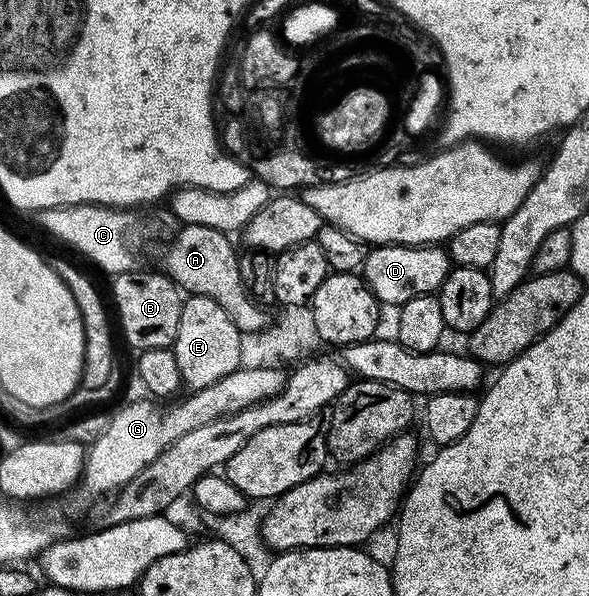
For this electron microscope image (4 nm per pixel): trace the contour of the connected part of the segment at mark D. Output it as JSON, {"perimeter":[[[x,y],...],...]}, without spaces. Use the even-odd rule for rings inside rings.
{"perimeter":[[[386,245],[371,248],[363,260],[362,277],[374,297],[386,306],[400,307],[419,295],[435,294],[450,273],[449,252],[438,245]]]}

